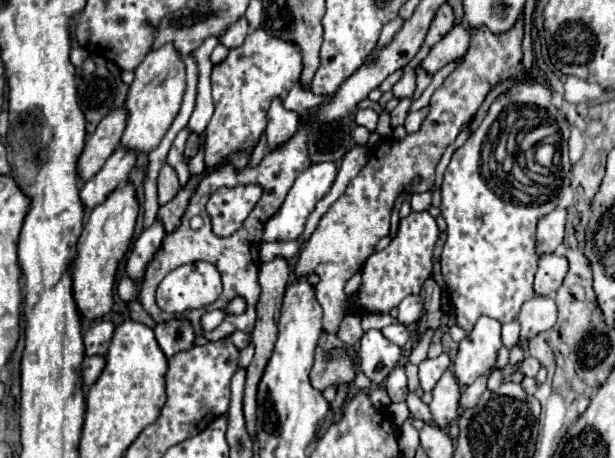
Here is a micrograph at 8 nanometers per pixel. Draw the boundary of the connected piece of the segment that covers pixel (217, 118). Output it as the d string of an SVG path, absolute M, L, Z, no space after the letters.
M255 30L243 42L243 46L229 50L221 64L213 66L211 86L215 114L205 130L205 168L209 172L231 164L229 154L251 152L267 126L267 110L275 98L285 98L287 92L299 82L301 76L301 52L295 44L287 44L265 30Z

